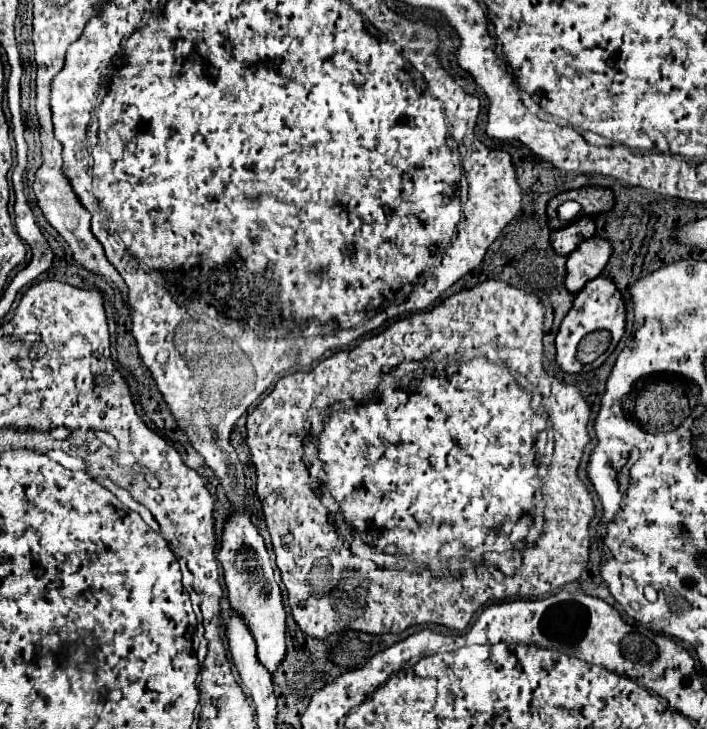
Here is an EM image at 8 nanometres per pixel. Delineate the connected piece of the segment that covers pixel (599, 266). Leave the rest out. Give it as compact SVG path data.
M592 237L584 241L568 257L566 289L572 293L578 293L590 279L602 275L610 255L612 255L612 245L606 239Z

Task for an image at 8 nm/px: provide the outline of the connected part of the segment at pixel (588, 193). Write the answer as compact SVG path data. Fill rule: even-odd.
M580 187L562 195L556 195L550 203L548 203L548 211L556 213L556 209L564 203L564 201L576 201L582 207L582 215L600 215L608 209L614 207L612 203L614 193L606 187Z

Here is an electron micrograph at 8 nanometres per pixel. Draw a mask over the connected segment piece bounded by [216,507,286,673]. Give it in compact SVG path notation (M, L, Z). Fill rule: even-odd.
M230 507L228 517L222 527L218 561L224 567L224 581L228 587L230 605L246 619L252 629L252 637L258 645L258 659L260 663L274 673L278 663L286 655L286 613L280 599L280 587L274 581L274 569L270 563L268 549L264 545L262 535L258 533L256 525L250 521L248 513L240 513L236 507Z

